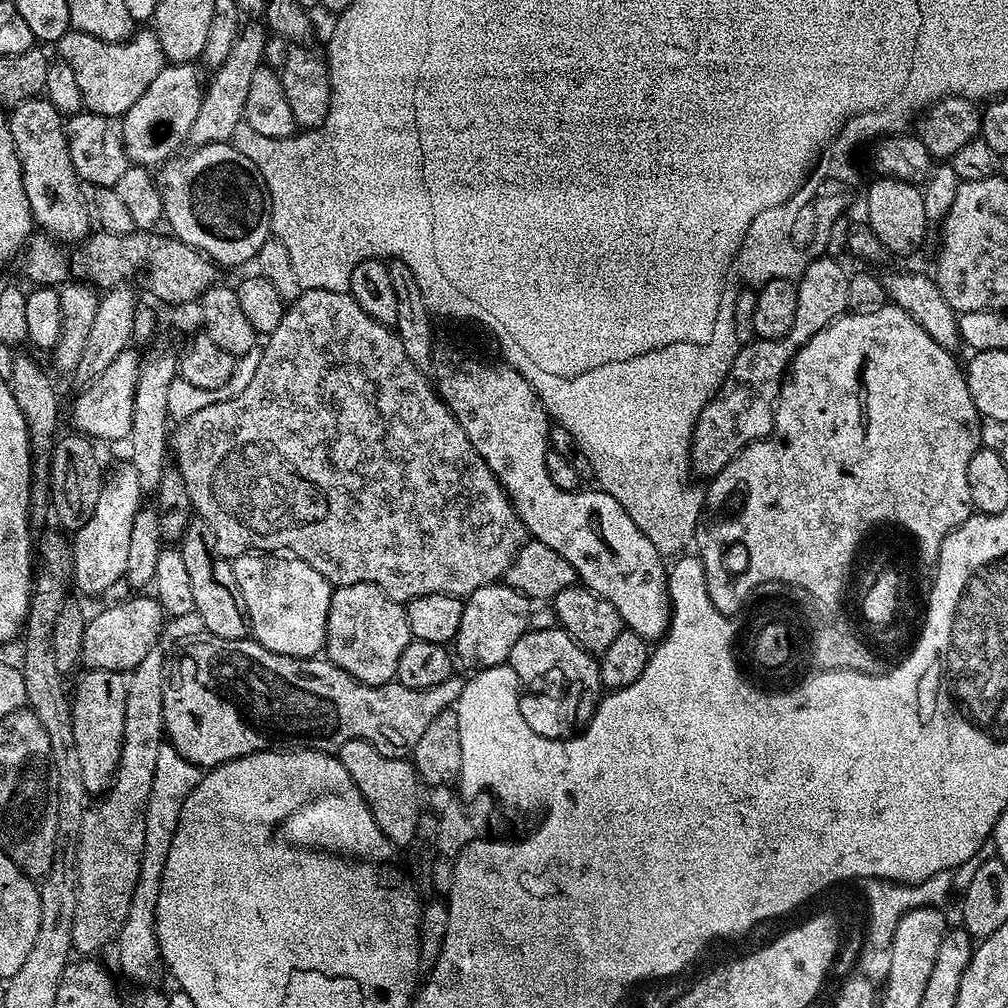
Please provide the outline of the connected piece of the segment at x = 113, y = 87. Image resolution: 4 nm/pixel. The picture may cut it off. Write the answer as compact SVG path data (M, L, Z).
M148 30L148 32L137 31L131 40L118 44L111 44L109 40L99 40L97 36L91 36L85 32L73 31L71 35L63 36L58 41L59 48L59 59L67 60L70 66L83 70L85 73L87 73L86 71L92 72L92 92L100 99L98 112L102 115L119 118L128 111L138 98L142 98L146 86L150 86L150 82L164 69L166 63L162 42L152 30Z

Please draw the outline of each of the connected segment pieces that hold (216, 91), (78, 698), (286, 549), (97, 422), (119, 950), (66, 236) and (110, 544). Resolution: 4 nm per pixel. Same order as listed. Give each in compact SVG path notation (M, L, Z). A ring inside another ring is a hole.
M245 23L236 37L234 46L230 46L230 54L226 54L226 62L215 69L212 81L207 81L202 92L201 106L192 124L189 143L195 147L206 144L229 143L234 130L243 123L246 97L250 91L250 82L254 78L254 70L258 70L265 63L264 47L268 44L269 33L263 23Z
M93 668L90 675L92 680L74 692L72 729L78 746L78 759L82 762L82 782L86 782L86 790L90 794L100 794L112 783L120 761L128 685L121 673L112 672L109 668Z
M313 288L301 291L300 297L291 301L285 307L284 316L278 322L277 328L269 333L263 341L262 362L258 362L258 370L254 373L254 379L250 381L250 386L246 386L246 390L242 390L242 394L238 394L234 398L214 402L214 406L206 406L206 410L198 410L198 414L190 414L190 418L179 421L170 436L170 452L173 457L176 455L174 463L178 470L182 472L183 481L186 482L186 487L189 490L189 498L195 515L212 527L224 556L235 558L244 552L291 554L296 560L305 560L307 564L314 566L314 570L321 572L328 579L329 584L333 586L352 583L366 583L369 586L377 584L390 599L401 600L401 602L407 602L418 598L422 594L432 594L434 592L445 592L451 596L466 598L470 593L482 586L497 583L503 577L504 571L510 566L512 559L520 553L520 547L524 545L526 539L524 523L522 518L518 518L512 500L498 482L496 475L490 470L490 466L486 466L482 454L478 454L478 450L474 450L474 442L470 442L470 438L466 438L466 430L462 430L458 418L454 418L454 414L445 406L444 400L434 387L433 381L426 375L425 369L414 366L414 362L410 362L410 358L406 355L406 349L402 347L402 342L389 325L370 318L370 314L366 314L366 310L362 310L362 306L358 306L358 302L348 292L314 290Z
M125 350L117 354L114 362L106 367L96 380L79 389L80 393L72 404L73 426L71 427L73 429L97 441L104 440L107 436L112 440L122 439L123 441L129 435L134 414L135 386L138 382L142 359L140 352L132 351Z
M171 742L164 743L158 750L158 762L154 765L154 782L148 791L146 842L140 855L138 882L130 898L126 922L122 922L120 935L114 941L116 956L120 959L120 968L124 971L125 978L146 986L144 988L157 985L154 983L159 980L160 972L162 973L160 947L156 937L156 911L162 886L162 870L166 870L166 854L170 854L170 842L174 842L182 806L201 775L201 769L197 764L182 755Z
M47 98L26 100L11 109L8 116L8 134L16 147L16 159L20 165L22 186L30 202L33 221L57 242L69 242L68 240L80 242L89 235L93 227L94 212L90 207L89 193L84 193L85 185L75 172L74 163L71 162L71 150L65 132L65 123L65 117Z
M123 462L107 477L94 514L74 532L74 566L72 575L75 587L96 596L107 593L108 588L119 583L126 570L126 558L130 551L130 526L134 526L134 514L142 507L142 491L138 473L132 463Z

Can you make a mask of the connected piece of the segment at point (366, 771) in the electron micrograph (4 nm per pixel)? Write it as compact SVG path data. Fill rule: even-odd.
M348 740L338 749L342 766L354 778L358 790L374 814L374 822L386 834L386 838L397 849L407 849L418 830L418 818L422 811L420 788L422 781L416 774L416 766L411 759L404 760L400 754L389 754L385 749L376 747L370 740Z

